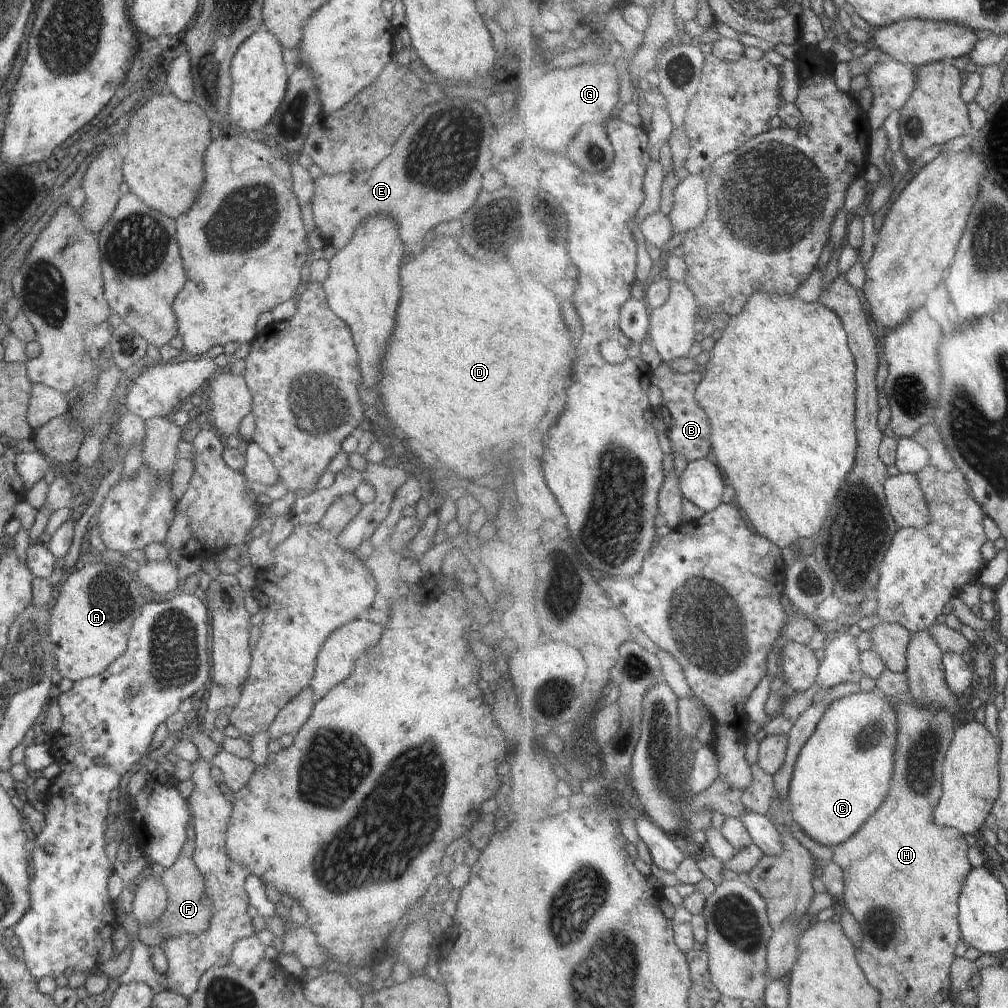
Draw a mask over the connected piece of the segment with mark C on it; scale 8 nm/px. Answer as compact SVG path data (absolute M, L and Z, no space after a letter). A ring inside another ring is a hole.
M880 691L858 692L838 700L802 750L788 802L795 824L820 844L833 849L854 837L891 794L898 740L899 716L894 704Z

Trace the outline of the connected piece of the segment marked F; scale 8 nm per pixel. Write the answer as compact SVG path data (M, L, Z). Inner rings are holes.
M190 838L185 841L182 851L173 866L163 873L161 882L167 893L167 908L159 923L153 923L150 927L142 927L138 932L138 941L144 946L160 947L164 939L183 933L205 932L211 918L211 903L205 892L205 883L192 859L195 850L195 842Z

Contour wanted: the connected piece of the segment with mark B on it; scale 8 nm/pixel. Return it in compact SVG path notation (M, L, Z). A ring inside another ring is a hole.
M661 361L654 367L653 385L657 385L663 391L663 402L659 409L665 416L672 448L674 446L683 452L683 456L690 461L706 459L712 452L712 430L713 423L709 413L705 411L697 398L699 385L704 381L705 372L703 369L688 374L674 372L672 368Z

